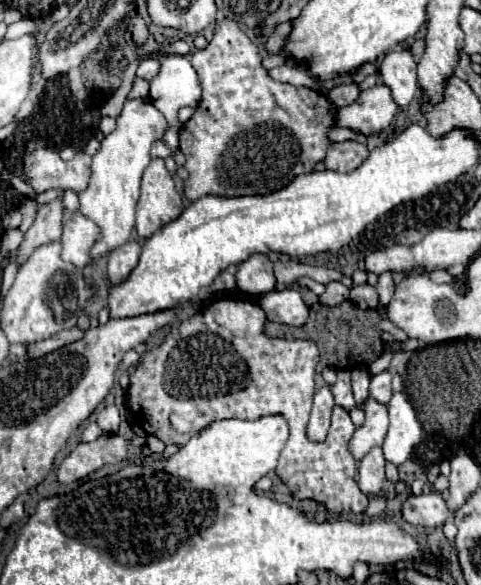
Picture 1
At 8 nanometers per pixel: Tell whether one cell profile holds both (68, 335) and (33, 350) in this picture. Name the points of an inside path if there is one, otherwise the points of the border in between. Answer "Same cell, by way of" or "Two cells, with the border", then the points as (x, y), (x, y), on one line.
Same cell, by way of (50, 344)

